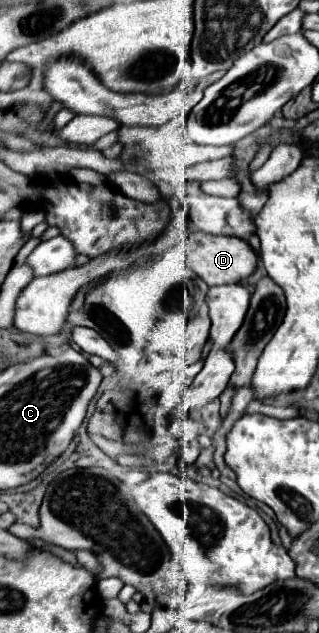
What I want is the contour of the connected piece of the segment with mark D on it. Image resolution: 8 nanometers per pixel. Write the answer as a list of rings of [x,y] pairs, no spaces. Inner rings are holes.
[[[192,232],[184,242],[184,250],[186,250],[188,268],[196,272],[198,278],[202,278],[208,286],[230,284],[230,282],[238,282],[240,278],[248,278],[256,270],[256,262],[258,262],[258,256],[250,248],[250,244],[234,236],[210,236],[204,232]]]

